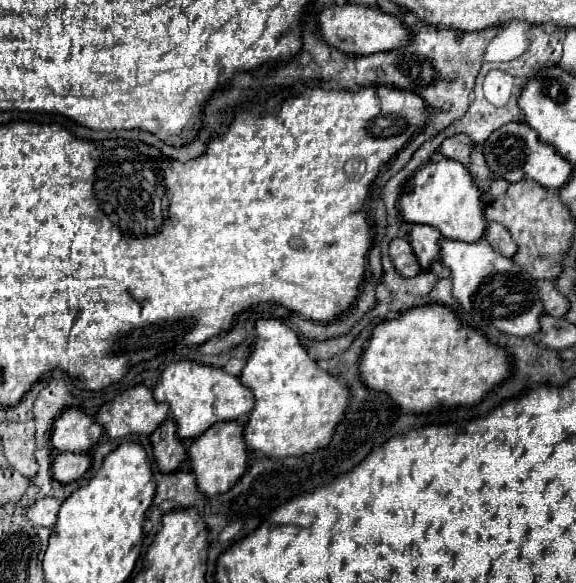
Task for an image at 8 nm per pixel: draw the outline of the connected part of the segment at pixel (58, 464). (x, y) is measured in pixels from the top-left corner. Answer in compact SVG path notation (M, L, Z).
M63 452L53 462L53 480L57 480L63 486L67 486L67 484L79 480L89 466L91 466L89 454Z

